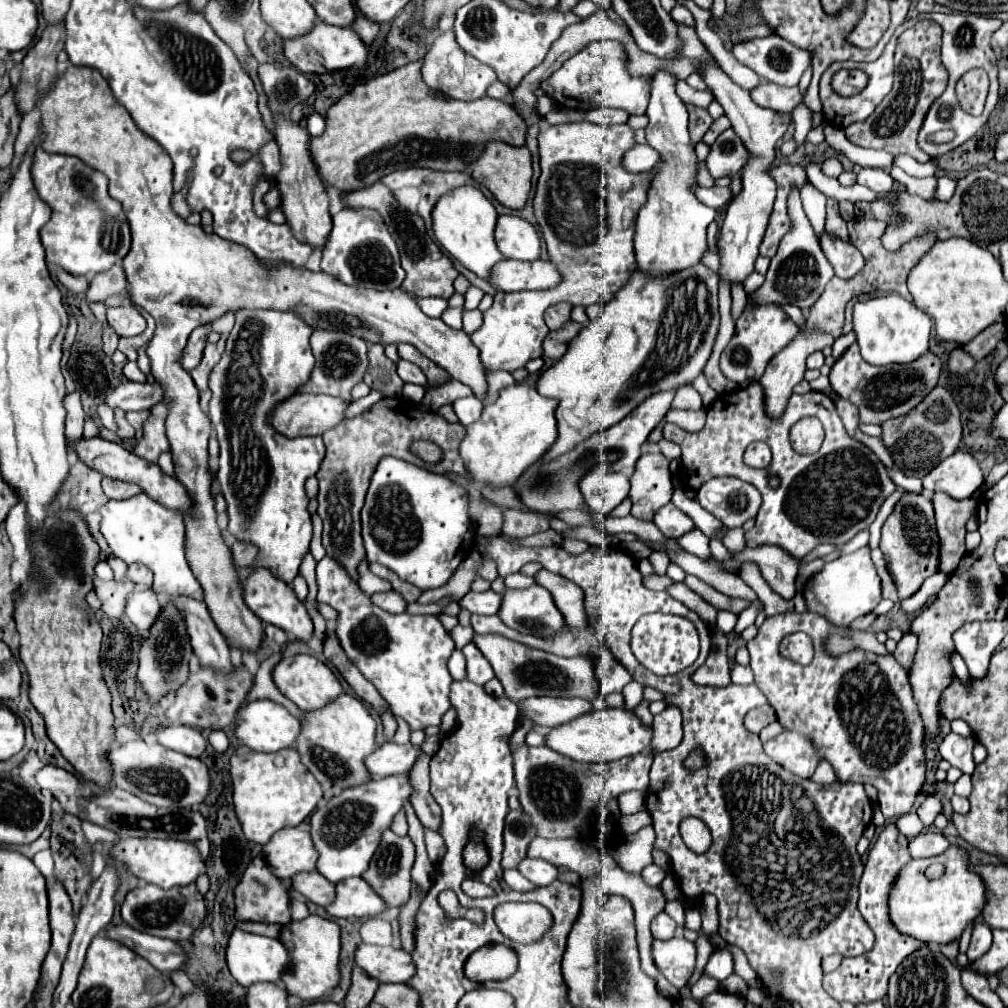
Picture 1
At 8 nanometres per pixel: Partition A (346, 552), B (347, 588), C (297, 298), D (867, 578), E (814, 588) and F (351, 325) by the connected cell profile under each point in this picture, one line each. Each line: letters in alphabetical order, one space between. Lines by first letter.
A
B
C F
D E

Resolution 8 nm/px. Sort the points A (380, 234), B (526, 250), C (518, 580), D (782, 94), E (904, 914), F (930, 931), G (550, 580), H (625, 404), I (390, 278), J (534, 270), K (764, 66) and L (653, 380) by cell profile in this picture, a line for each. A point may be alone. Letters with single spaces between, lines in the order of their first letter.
A I
B
C
D
E F
G
H L
J
K

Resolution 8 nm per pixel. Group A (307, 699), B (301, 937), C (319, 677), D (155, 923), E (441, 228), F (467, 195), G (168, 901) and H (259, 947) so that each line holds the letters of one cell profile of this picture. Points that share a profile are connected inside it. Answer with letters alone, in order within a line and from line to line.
A C
B
D G
E F
H

